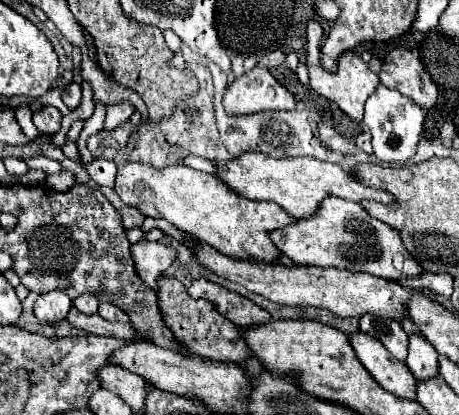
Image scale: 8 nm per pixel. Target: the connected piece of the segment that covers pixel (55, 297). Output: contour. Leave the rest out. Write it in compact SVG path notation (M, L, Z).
M61 291L39 295L39 299L35 301L35 317L41 323L59 323L67 317L69 309L71 309L71 299Z

